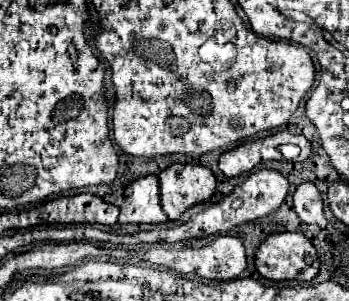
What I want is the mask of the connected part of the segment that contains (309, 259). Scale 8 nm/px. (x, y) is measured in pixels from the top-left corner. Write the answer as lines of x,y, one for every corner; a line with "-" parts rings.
274,233
258,247
256,269
270,281
312,281
320,273
320,259
304,235

